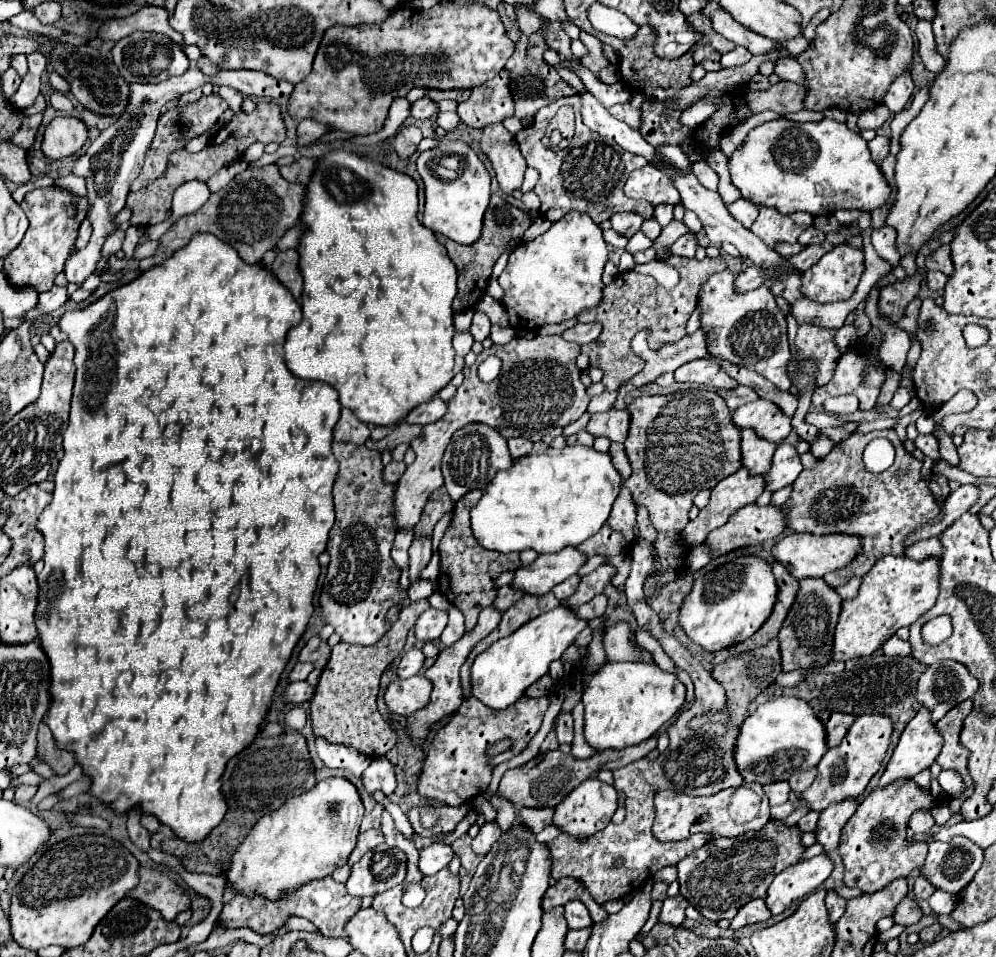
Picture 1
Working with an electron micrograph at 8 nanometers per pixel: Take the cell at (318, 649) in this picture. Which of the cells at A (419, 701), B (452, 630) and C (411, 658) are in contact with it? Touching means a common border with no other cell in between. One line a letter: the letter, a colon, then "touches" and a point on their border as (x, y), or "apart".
A: apart
B: apart
C: apart

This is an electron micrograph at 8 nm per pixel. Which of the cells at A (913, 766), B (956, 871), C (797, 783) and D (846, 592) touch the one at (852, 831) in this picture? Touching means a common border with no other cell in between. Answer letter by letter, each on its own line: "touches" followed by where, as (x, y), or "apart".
A: touches (895, 782)
B: touches (926, 855)
C: apart
D: apart

